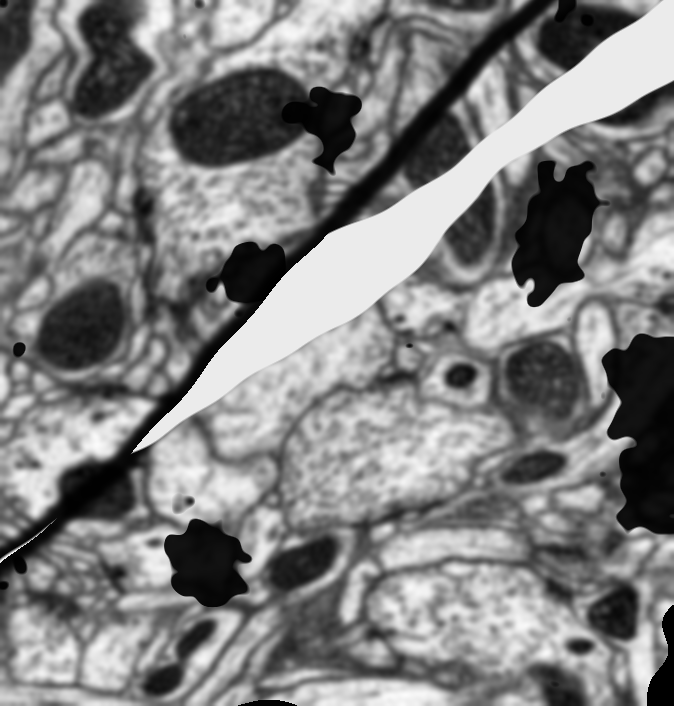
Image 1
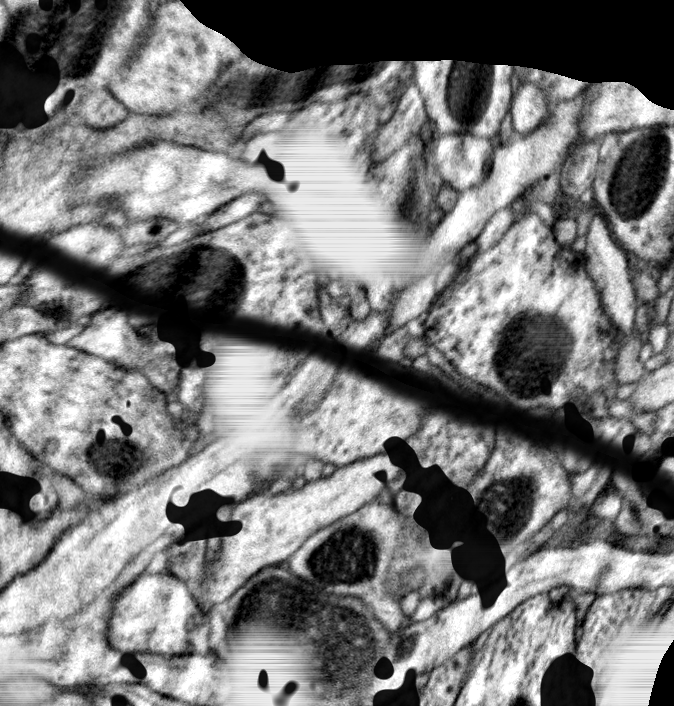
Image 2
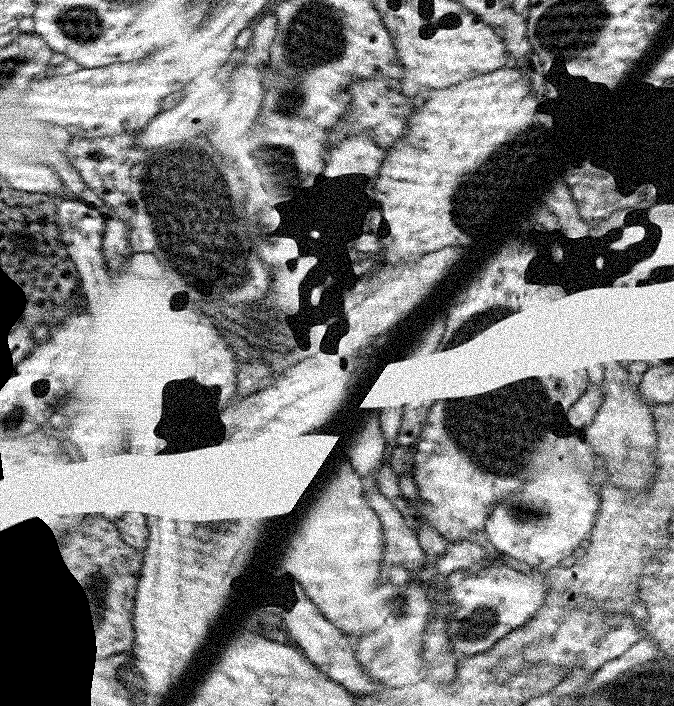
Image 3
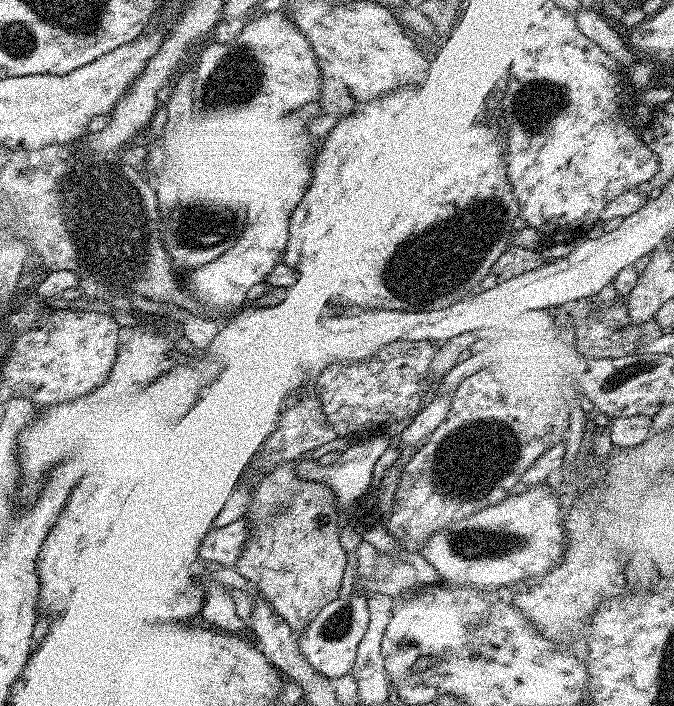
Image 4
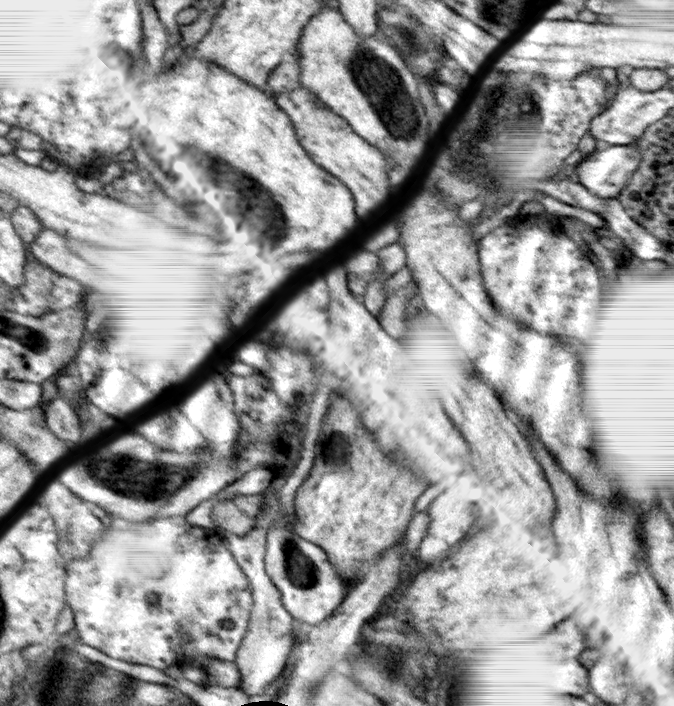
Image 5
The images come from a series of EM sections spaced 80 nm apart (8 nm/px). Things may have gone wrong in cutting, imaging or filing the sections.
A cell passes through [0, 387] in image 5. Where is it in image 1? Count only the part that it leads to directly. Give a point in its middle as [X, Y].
[45, 120]

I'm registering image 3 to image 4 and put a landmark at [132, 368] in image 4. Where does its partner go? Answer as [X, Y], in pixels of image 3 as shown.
[250, 370]

